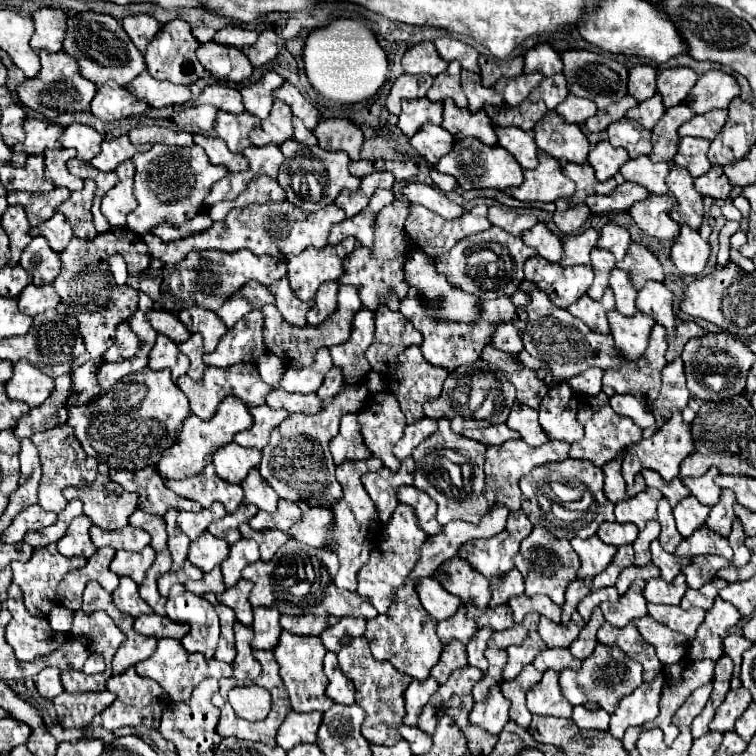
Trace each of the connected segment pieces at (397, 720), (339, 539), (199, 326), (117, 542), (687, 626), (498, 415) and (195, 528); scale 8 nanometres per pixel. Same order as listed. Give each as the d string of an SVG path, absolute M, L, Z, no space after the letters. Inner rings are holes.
M353 638L351 644L343 646L339 650L339 668L341 672L355 684L357 690L357 704L365 710L365 720L361 734L367 738L371 744L381 744L381 746L395 746L401 736L397 732L397 726L401 724L405 710L403 710L403 692L405 686L409 686L411 676L401 674L387 662L379 662L371 656L371 650L367 646L365 638ZM379 686L389 686L389 694L379 692Z
M367 458L361 462L343 462L337 466L337 480L343 488L343 496L339 498L333 506L333 530L331 530L331 540L327 540L327 548L333 550L339 558L339 572L335 586L343 590L357 590L357 572L363 566L363 560L367 562L371 546L375 542L375 536L379 532L379 516L375 510L375 504L361 486L361 474L369 470L379 470L383 464L379 458Z
M201 306L185 308L177 314L177 318L187 326L189 332L199 332L203 336L205 352L215 350L221 336L227 332L223 322L219 322L219 318L215 314L207 308L201 308Z
M91 526L89 534L97 548L111 546L115 550L131 550L131 552L139 552L151 540L145 530L135 528L135 526L125 526L119 530L101 530L97 526Z
M649 604L649 616L655 618L659 624L665 624L671 630L687 634L687 638L695 638L699 624L703 622L705 610L691 608L683 610L681 606L667 606L667 604Z
M477 360L473 364L463 364L457 370L449 372L449 376L447 376L447 380L443 384L441 396L435 398L435 400L427 400L423 404L423 410L425 410L425 416L429 416L433 420L449 418L451 428L455 430L455 434L463 434L463 430L467 430L467 428L483 428L483 426L507 422L507 416L509 416L509 410L511 410L513 402L515 402L515 386L505 378L505 374L499 368L495 368L493 364ZM491 388L497 388L495 410L487 418L477 420L475 412L483 406L483 402L485 402Z
M215 502L211 508L205 508L201 512L179 512L177 524L191 540L195 540L197 536L201 536L207 530L207 526L211 522L223 518L225 514L227 514L225 508L219 502Z

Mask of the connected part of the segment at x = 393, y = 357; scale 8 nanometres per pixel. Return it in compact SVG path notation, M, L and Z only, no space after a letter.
M379 306L375 310L375 340L367 348L365 358L371 368L379 374L387 374L397 366L397 356L403 348L411 344L421 344L423 338L419 330L397 310L387 310L387 306Z

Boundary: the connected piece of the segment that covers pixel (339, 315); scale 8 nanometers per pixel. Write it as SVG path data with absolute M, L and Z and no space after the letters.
M339 284L339 294L337 294L337 310L325 320L321 322L319 326L303 326L303 328L297 328L297 326L291 326L287 324L279 310L275 310L275 304L267 304L263 306L263 336L265 336L265 346L269 352L277 354L285 366L295 366L295 368L303 368L303 366L311 366L313 358L315 358L315 352L321 348L321 346L335 346L335 344L343 344L347 342L349 334L351 334L351 318L355 314L355 310L359 310L361 306L361 300L359 300L359 294L353 286L349 284Z

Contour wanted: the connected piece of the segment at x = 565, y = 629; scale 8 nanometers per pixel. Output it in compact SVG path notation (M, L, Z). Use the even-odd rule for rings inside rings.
M579 612L573 614L569 626L555 624L555 622L551 622L549 618L541 616L537 632L539 632L539 636L543 638L543 642L545 642L549 648L551 648L551 646L569 646L569 644L577 638L577 634L583 630L583 626L585 626L585 622L583 622L583 618L579 616Z

